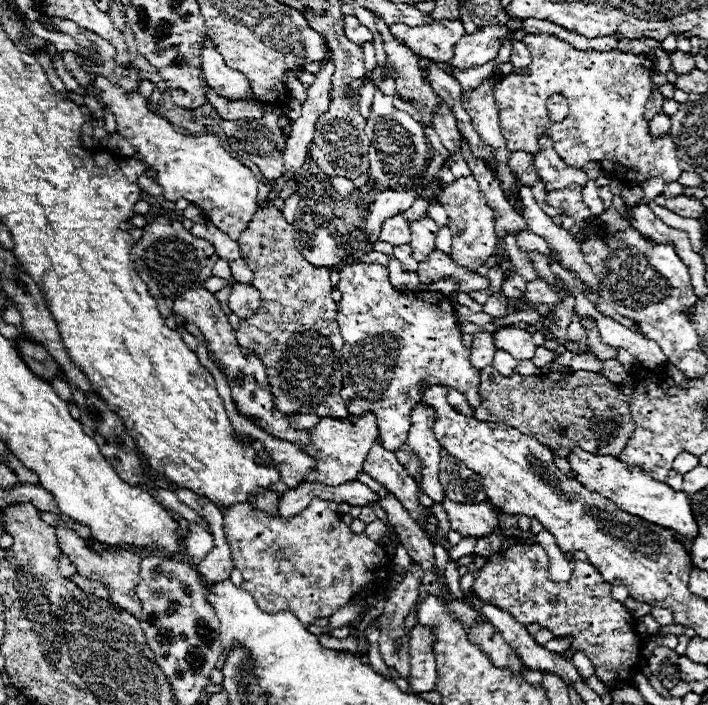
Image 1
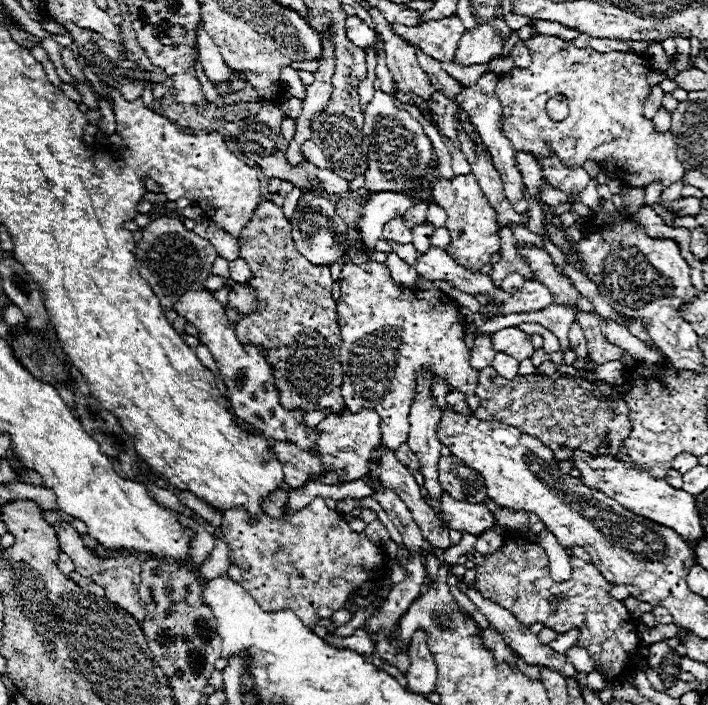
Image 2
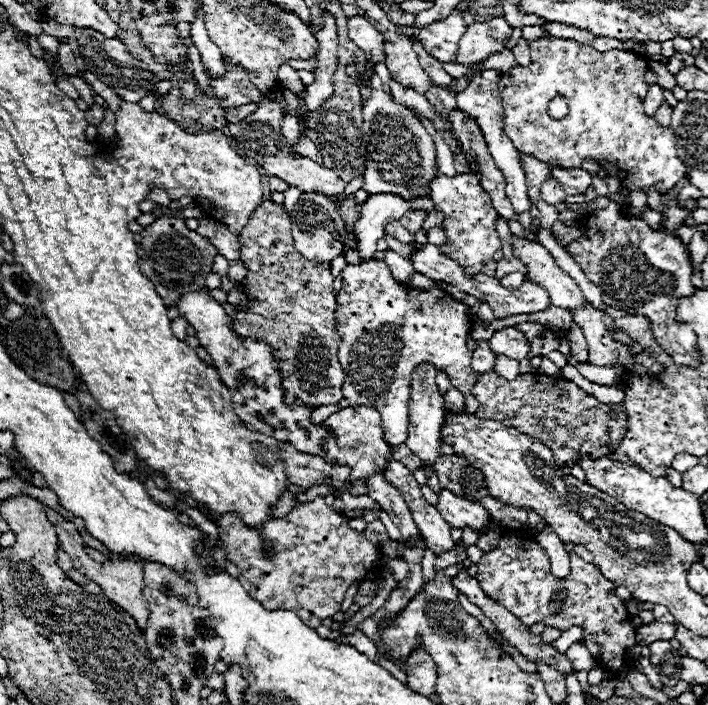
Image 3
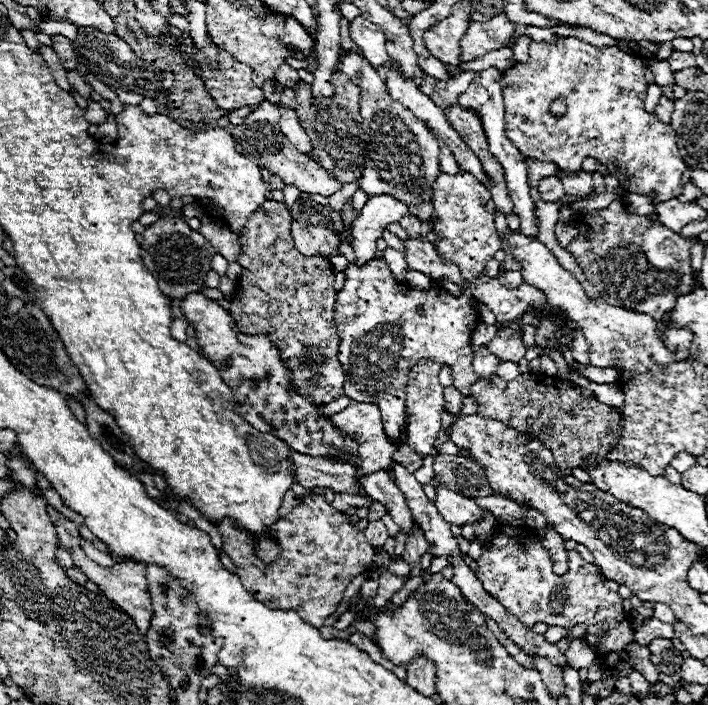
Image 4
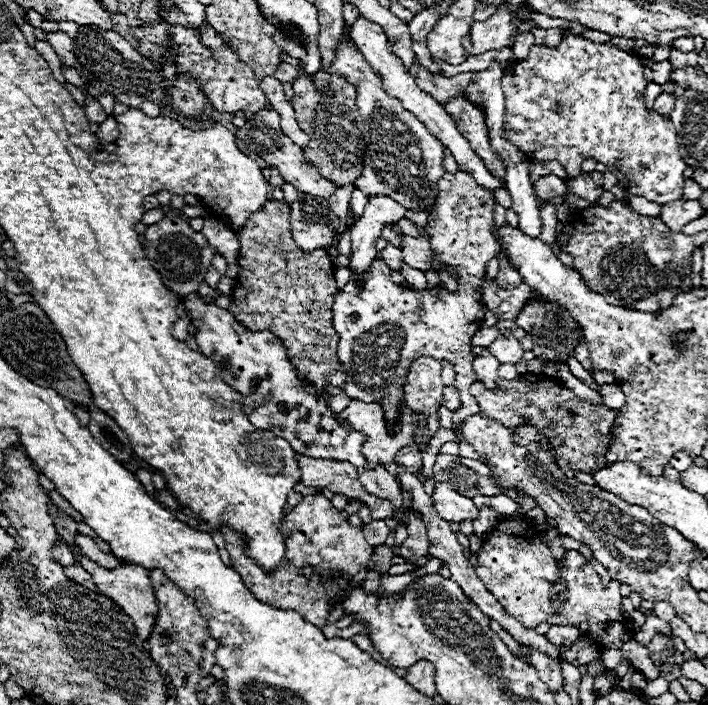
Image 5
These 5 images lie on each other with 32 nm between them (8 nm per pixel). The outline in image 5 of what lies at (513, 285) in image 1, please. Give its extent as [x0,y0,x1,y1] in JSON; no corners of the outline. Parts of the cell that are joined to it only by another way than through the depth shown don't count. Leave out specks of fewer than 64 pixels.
[496,260,522,290]

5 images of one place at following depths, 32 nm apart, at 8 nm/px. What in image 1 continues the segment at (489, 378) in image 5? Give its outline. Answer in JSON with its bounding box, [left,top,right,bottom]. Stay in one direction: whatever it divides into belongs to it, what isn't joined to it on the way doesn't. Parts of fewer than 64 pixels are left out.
[472,332,494,370]

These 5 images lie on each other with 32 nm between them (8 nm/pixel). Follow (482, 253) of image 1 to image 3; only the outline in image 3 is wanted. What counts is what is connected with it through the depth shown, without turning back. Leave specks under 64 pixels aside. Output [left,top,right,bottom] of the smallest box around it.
[430,174,500,274]

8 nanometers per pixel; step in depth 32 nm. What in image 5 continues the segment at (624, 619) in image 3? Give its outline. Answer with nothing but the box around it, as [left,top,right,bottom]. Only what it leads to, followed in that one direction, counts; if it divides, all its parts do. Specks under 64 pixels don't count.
[476,518,632,650]

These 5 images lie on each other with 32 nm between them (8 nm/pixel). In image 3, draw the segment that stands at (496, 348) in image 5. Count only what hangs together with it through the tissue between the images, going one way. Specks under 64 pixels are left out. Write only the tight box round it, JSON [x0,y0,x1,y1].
[490,328,530,362]

